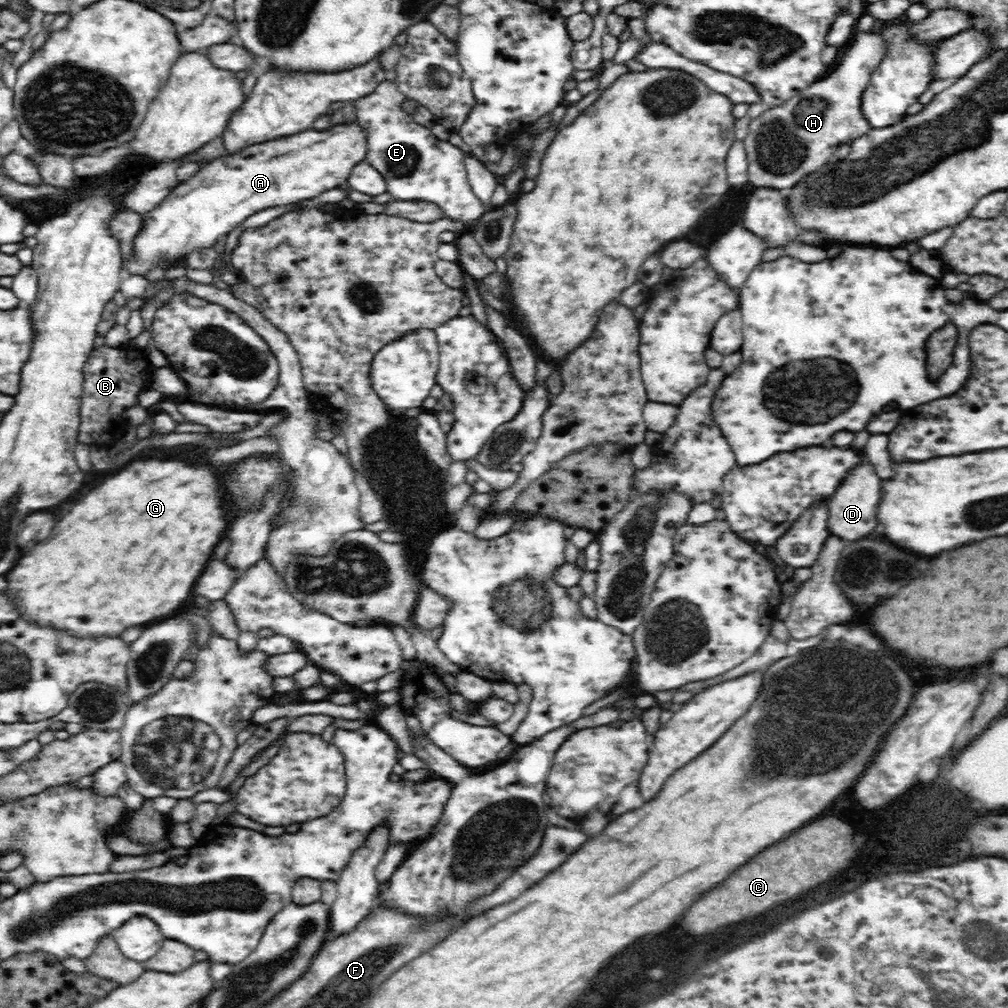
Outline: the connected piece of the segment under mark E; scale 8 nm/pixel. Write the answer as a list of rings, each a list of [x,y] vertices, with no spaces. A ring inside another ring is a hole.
[[[384,79],[372,93],[355,103],[357,122],[364,131],[367,161],[386,181],[386,191],[398,201],[432,203],[450,220],[472,226],[486,208],[472,193],[466,177],[464,152],[448,140],[438,140],[431,130],[416,124],[402,109],[406,101],[395,81]]]

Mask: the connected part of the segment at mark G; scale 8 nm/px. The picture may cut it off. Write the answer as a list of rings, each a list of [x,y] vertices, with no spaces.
[[[148,458],[148,460],[136,460],[136,462],[128,464],[116,476],[104,480],[98,488],[88,492],[82,500],[78,500],[62,516],[62,520],[58,520],[58,526],[54,526],[50,538],[36,544],[24,558],[18,560],[18,564],[8,572],[8,576],[4,576],[8,581],[9,596],[13,600],[16,598],[17,604],[24,608],[24,619],[29,622],[34,620],[42,626],[50,624],[54,628],[68,630],[70,634],[74,634],[78,638],[96,638],[96,636],[116,638],[122,630],[130,628],[130,626],[140,626],[140,624],[152,622],[152,620],[160,618],[160,614],[170,614],[178,606],[180,606],[178,610],[181,610],[191,601],[188,598],[190,598],[190,592],[192,592],[196,580],[200,578],[198,574],[202,574],[202,570],[210,562],[210,558],[212,558],[210,552],[214,552],[214,548],[222,540],[222,534],[228,528],[226,518],[222,518],[222,506],[218,506],[218,486],[214,486],[214,474],[218,474],[218,470],[214,470],[214,466],[210,466],[206,462],[194,462],[194,460],[184,460],[184,458],[162,458],[162,460]]]

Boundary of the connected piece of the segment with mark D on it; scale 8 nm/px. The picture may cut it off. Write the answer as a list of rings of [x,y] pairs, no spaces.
[[[858,464],[854,466],[850,472],[842,480],[842,484],[838,486],[842,490],[838,490],[838,494],[834,494],[834,502],[830,500],[830,508],[828,508],[828,514],[830,514],[830,520],[828,520],[828,530],[832,534],[836,534],[836,537],[844,538],[844,540],[860,540],[860,538],[866,538],[870,532],[874,532],[876,528],[876,508],[880,504],[880,496],[882,496],[882,486],[880,486],[880,478],[878,474],[874,472],[872,464]]]

